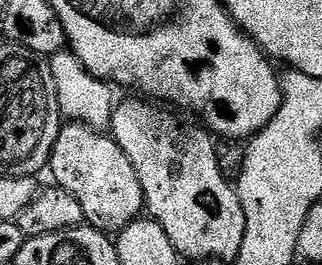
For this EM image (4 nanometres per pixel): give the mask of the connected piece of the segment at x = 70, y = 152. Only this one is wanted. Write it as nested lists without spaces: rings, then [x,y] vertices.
[[[68,122],[60,126],[59,136],[51,150],[49,172],[58,186],[64,187],[81,205],[86,226],[96,227],[104,233],[118,233],[144,214],[143,190],[141,181],[137,177],[137,169],[133,169],[133,161],[123,152],[110,134],[94,127],[87,127],[84,123]]]

